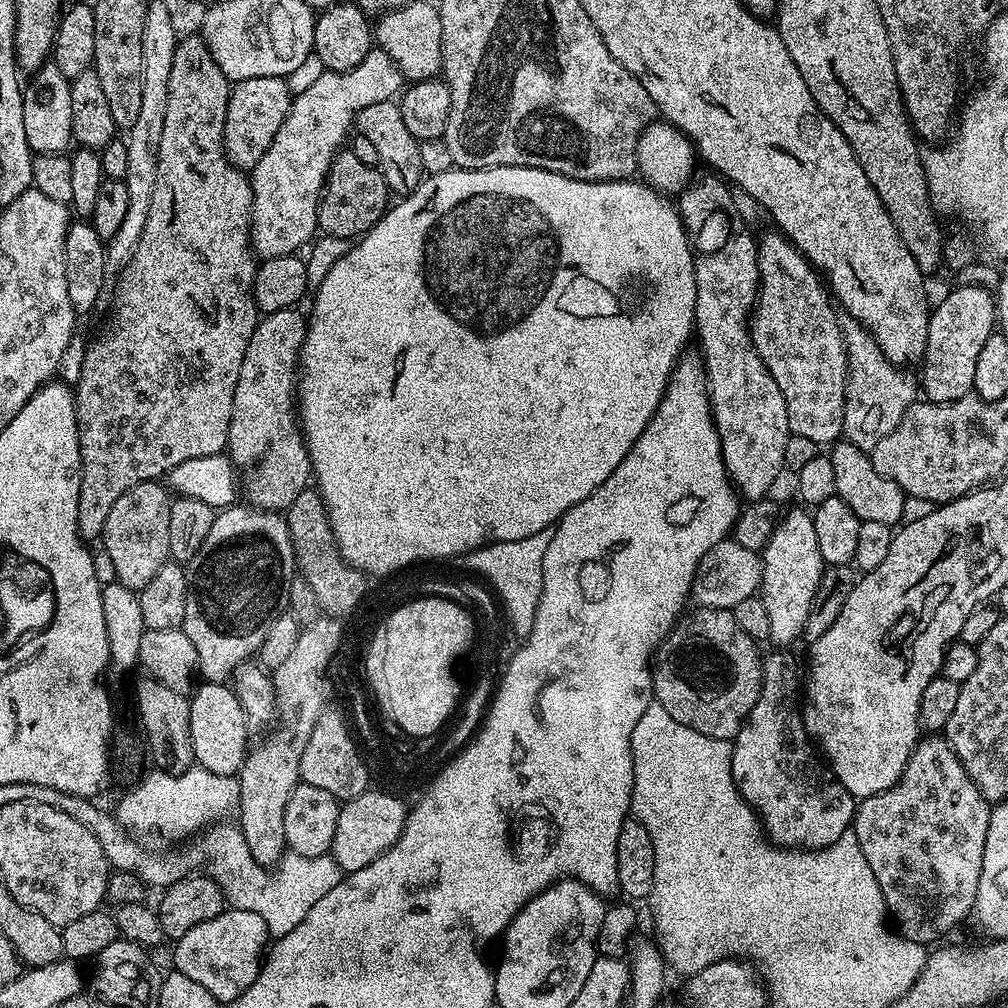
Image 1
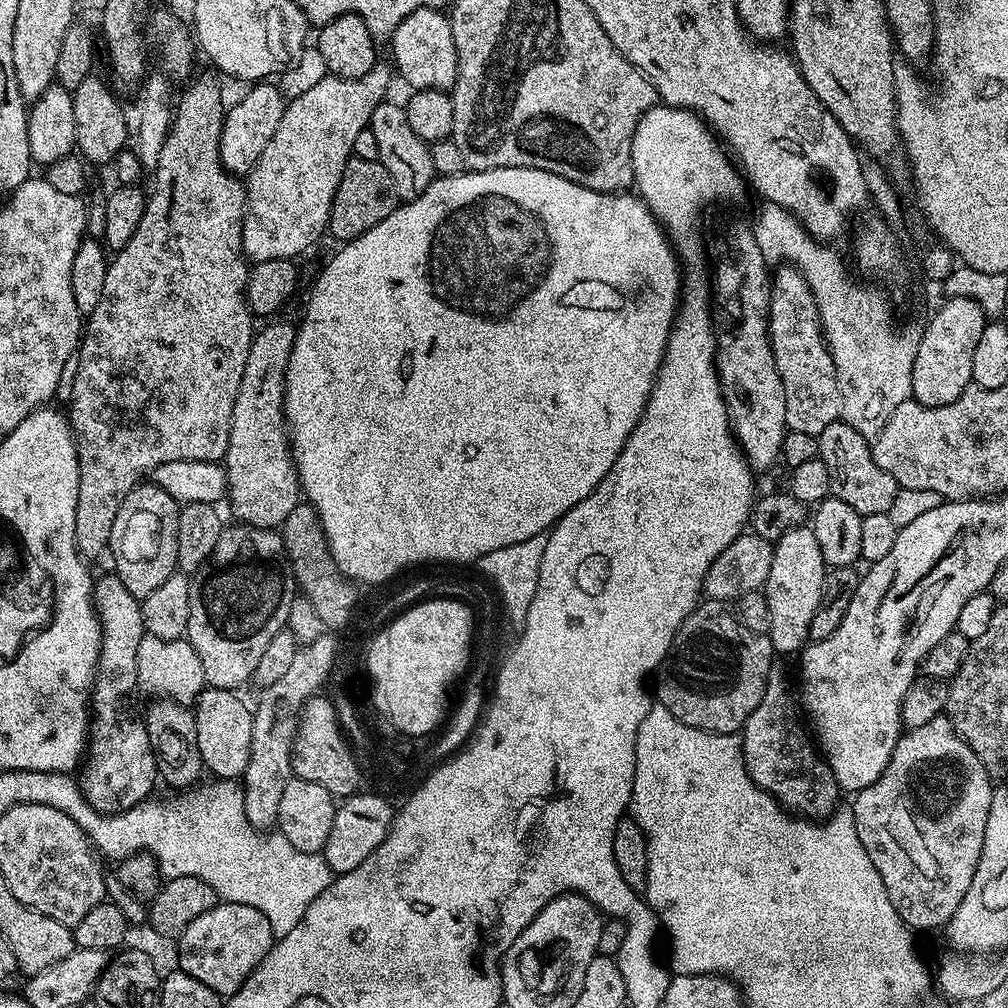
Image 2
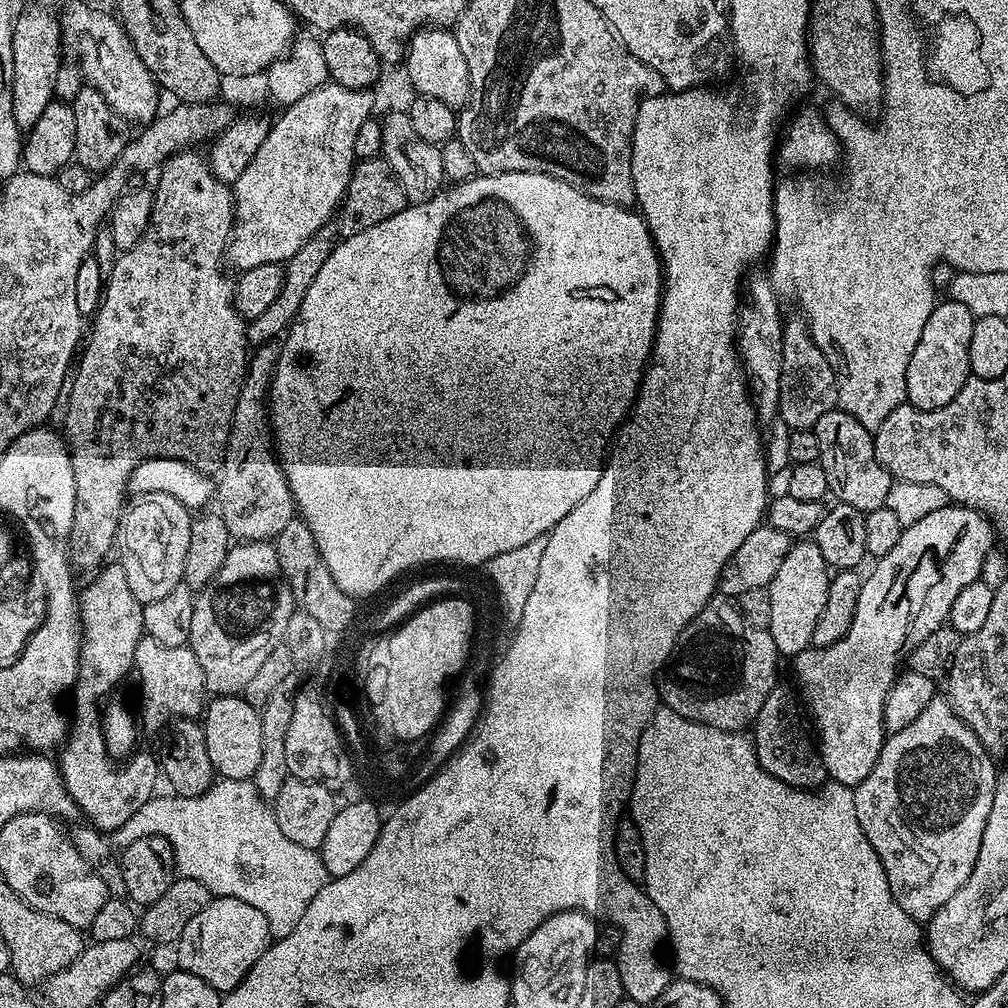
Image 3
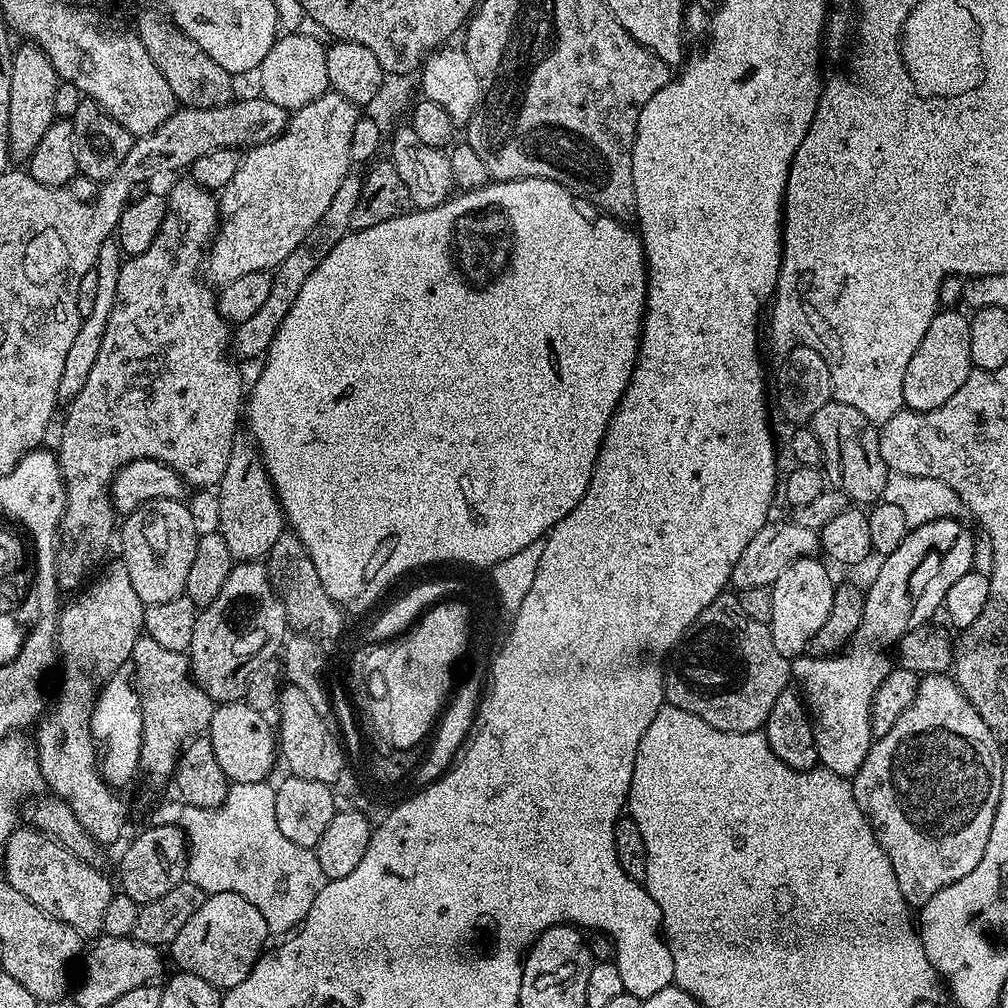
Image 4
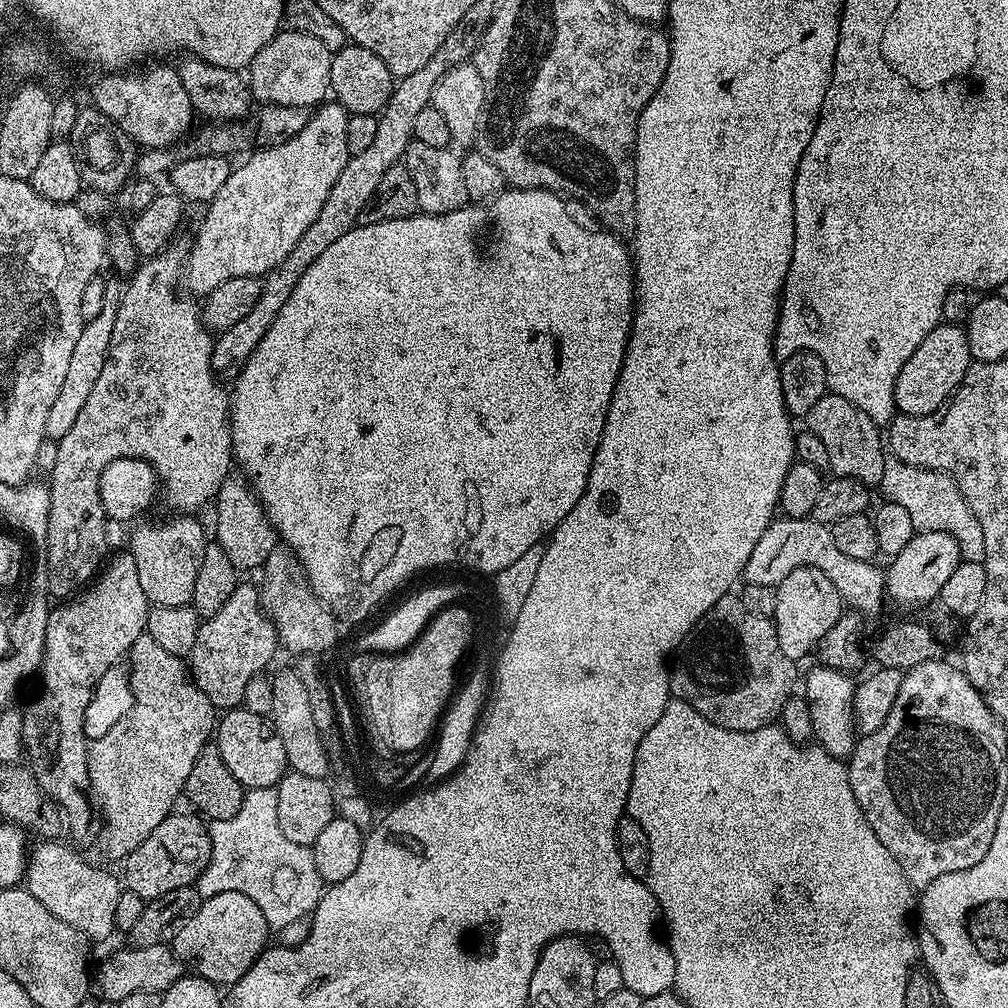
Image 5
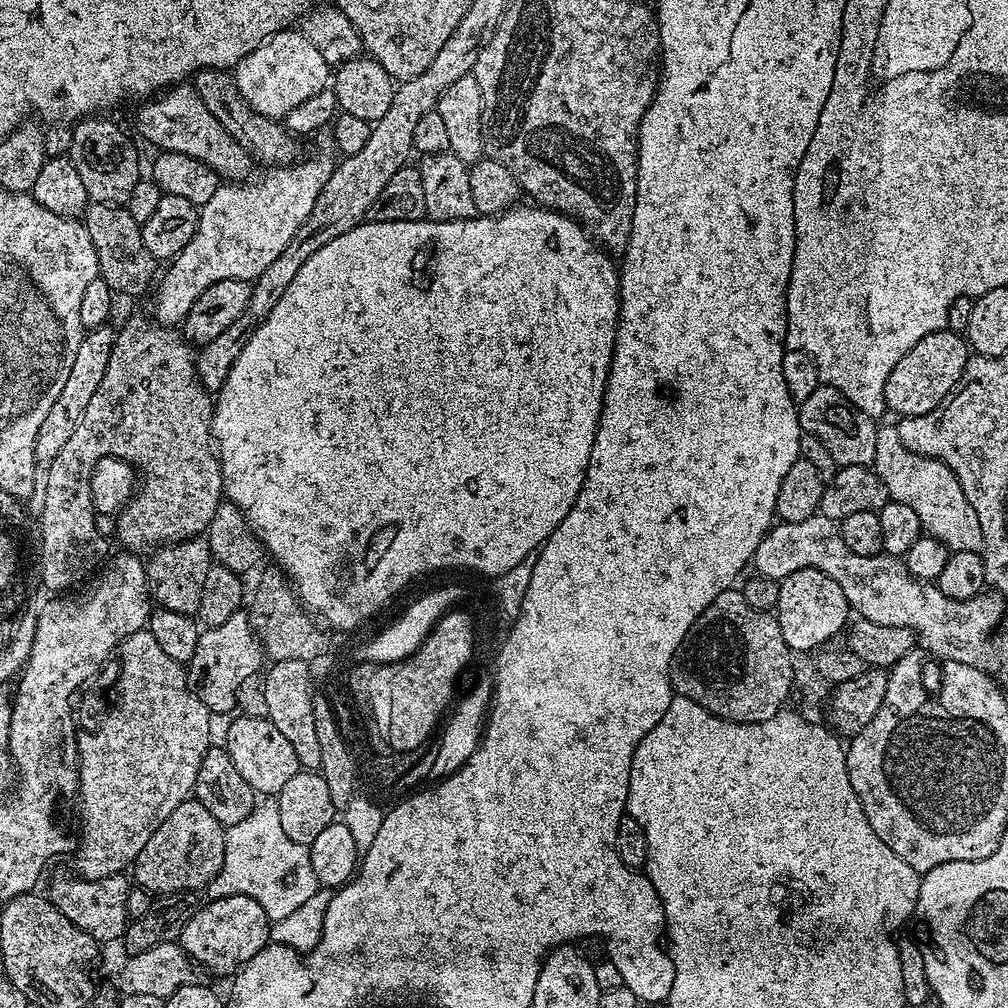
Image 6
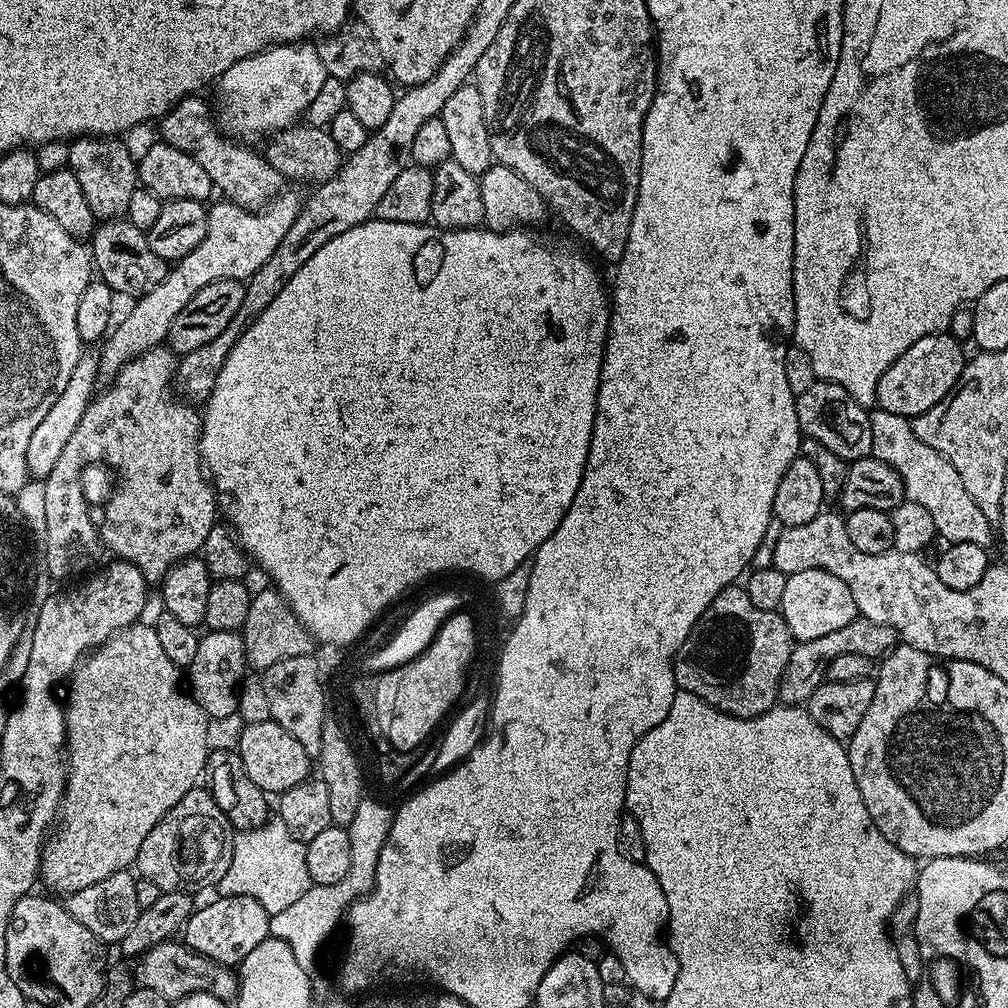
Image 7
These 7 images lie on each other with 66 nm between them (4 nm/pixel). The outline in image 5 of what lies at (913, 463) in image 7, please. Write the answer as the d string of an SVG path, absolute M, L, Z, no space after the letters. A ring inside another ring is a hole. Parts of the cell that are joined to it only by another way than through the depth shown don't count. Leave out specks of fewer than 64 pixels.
M892 458L885 463L878 490L887 503L902 506L910 513L910 522L914 522L917 532L948 532L959 542L963 559L984 563L986 545L982 543L982 526L974 518L974 510L970 510L966 498L962 498L962 490L945 472L910 466Z

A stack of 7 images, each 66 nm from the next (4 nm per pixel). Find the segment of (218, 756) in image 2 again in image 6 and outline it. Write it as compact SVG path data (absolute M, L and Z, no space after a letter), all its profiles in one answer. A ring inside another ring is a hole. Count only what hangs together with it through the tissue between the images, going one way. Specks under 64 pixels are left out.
M237 715L237 720L228 728L226 747L230 754L230 762L238 769L238 774L250 782L250 786L261 797L272 798L277 792L294 778L294 774L302 771L298 762L298 754L290 746L290 741L279 731L278 726L267 716Z

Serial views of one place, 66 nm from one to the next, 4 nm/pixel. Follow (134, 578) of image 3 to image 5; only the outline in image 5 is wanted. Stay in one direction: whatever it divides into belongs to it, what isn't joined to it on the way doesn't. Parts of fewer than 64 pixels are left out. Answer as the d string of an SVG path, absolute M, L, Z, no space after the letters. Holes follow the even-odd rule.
M184 514L175 518L173 524L144 524L132 532L130 551L134 566L138 566L138 582L142 582L149 605L157 608L191 605L202 554L209 546L209 541L204 540L204 528L196 518Z

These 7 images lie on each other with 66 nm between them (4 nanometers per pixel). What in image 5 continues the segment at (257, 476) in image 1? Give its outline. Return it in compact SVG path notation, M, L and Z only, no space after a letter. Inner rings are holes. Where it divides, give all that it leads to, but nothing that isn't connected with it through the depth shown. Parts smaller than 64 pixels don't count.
M228 475L216 495L215 508L216 536L214 540L222 546L222 550L226 550L226 558L230 558L230 562L238 570L263 569L266 558L270 558L270 554L278 546L278 533L268 521L268 515L264 513L260 499L252 491L252 485L244 479L243 475Z

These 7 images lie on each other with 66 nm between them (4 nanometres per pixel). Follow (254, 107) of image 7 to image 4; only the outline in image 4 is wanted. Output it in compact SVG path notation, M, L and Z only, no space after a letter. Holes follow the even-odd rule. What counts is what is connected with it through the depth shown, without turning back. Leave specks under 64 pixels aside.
M281 35L270 46L266 58L262 58L258 69L259 76L258 92L265 100L289 110L306 106L323 92L329 91L325 45L310 36Z

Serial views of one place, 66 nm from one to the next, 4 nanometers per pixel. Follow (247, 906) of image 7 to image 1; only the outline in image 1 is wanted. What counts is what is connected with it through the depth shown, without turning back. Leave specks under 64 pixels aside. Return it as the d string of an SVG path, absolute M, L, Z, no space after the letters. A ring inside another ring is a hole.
M229 907L218 918L210 922L198 922L191 930L186 930L180 940L175 941L171 967L186 974L193 982L199 982L205 990L210 990L221 1005L228 1005L238 994L242 994L258 978L262 957L269 947L270 937L266 922L250 910Z

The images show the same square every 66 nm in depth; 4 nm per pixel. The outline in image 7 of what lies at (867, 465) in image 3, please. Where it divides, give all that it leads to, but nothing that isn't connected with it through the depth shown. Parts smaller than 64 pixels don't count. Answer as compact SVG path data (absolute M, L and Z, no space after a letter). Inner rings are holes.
M816 381L811 384L805 394L797 397L796 413L801 433L810 436L822 445L829 447L834 454L846 462L860 460L872 453L873 439L870 426L873 421L867 409L864 409L842 386L828 381Z

